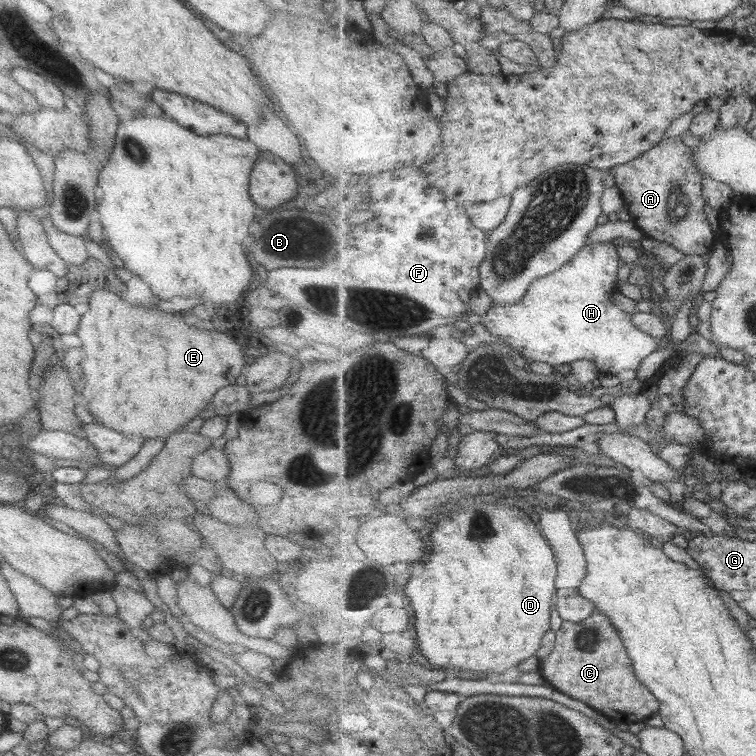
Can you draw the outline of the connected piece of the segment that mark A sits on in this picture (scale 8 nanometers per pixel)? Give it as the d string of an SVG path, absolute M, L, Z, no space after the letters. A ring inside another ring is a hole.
M681 136L665 137L655 148L648 150L643 156L631 162L617 165L609 170L614 178L614 184L621 192L623 204L628 207L631 220L649 238L666 242L680 250L685 255L708 256L717 245L716 230L709 222L706 206L708 202L703 196L703 176L696 171L694 152Z

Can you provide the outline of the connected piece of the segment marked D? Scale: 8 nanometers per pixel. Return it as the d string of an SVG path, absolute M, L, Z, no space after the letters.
M502 497L494 502L479 500L470 504L463 504L446 510L433 522L433 531L430 535L431 560L427 564L420 566L419 572L415 571L409 582L404 587L405 593L410 598L411 606L416 617L415 639L417 640L418 652L422 654L430 664L437 669L458 668L458 670L469 670L475 672L477 676L487 676L487 674L503 674L515 666L519 666L524 660L529 660L540 651L545 635L552 629L552 612L555 607L555 597L558 588L555 588L557 580L557 559L553 547L545 538L543 532L537 530L535 522L521 511L521 509L510 507L502 502Z

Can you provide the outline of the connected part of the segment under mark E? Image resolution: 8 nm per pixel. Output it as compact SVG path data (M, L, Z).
M94 290L88 306L80 315L75 334L81 340L81 394L87 400L87 410L93 422L119 432L125 437L166 439L193 420L212 401L218 388L234 383L245 366L241 348L233 338L219 332L197 332L183 324L179 316L149 308L131 308L117 294L108 290Z

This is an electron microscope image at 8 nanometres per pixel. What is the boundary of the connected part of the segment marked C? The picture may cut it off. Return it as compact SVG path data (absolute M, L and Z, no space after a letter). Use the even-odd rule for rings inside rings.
M596 610L593 616L580 623L564 621L556 633L555 648L547 658L542 659L540 674L559 692L575 698L575 700L582 700L617 723L645 722L650 716L659 712L659 700L637 680L633 662L631 662L625 646L621 646L621 638L617 634L617 629L603 612Z

